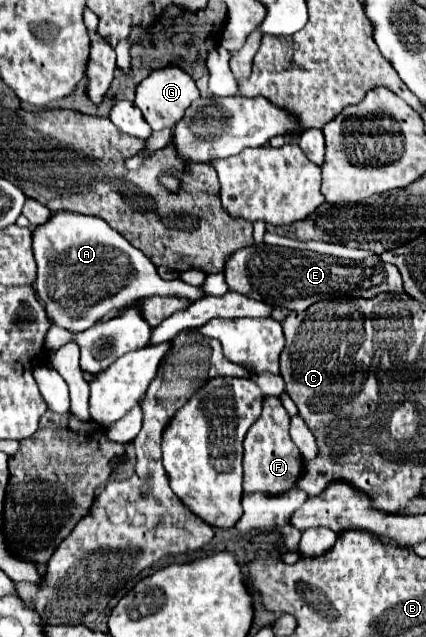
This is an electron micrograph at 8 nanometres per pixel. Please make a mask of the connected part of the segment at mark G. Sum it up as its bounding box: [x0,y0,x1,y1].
[135,67,199,131]

